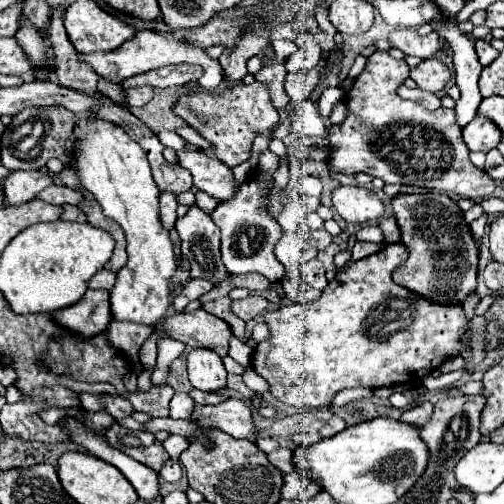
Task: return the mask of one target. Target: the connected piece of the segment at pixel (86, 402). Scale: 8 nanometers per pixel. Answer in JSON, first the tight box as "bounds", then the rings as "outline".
{"bounds":[79,394,103,412],"outline":[[[79,394],[79,402],[81,402],[81,406],[83,406],[85,410],[89,410],[89,412],[103,410],[103,404],[101,404],[99,398],[93,396],[93,394]]]}

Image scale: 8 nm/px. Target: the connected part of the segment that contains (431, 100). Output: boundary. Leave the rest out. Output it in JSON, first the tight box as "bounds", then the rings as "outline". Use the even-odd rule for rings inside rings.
{"bounds":[399,84,441,110],"outline":[[[405,84],[399,88],[399,94],[401,94],[401,98],[409,98],[409,100],[413,100],[413,102],[419,102],[421,106],[425,106],[425,108],[429,108],[429,110],[437,110],[437,108],[441,106],[437,94],[421,92],[421,90],[417,90],[417,88],[407,88]]]}

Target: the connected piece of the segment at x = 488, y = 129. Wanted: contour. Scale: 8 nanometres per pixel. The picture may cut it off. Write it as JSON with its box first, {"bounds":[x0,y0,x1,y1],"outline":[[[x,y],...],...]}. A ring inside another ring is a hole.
{"bounds":[463,114,501,152],"outline":[[[477,114],[475,120],[469,122],[469,126],[463,128],[463,138],[465,138],[465,144],[469,146],[469,150],[489,152],[491,148],[495,148],[499,144],[501,130],[497,130],[497,126],[489,124],[487,118]],[[477,122],[485,122],[485,126],[477,124]]]}

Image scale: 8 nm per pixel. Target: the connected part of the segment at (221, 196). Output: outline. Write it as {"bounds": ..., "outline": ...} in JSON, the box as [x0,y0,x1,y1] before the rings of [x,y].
{"bounds":[177,152,239,202],"outline":[[[177,152],[179,164],[187,168],[193,174],[193,184],[213,196],[217,202],[227,202],[229,198],[235,198],[239,184],[233,178],[233,170],[225,166],[217,158],[209,158],[203,152]]]}

